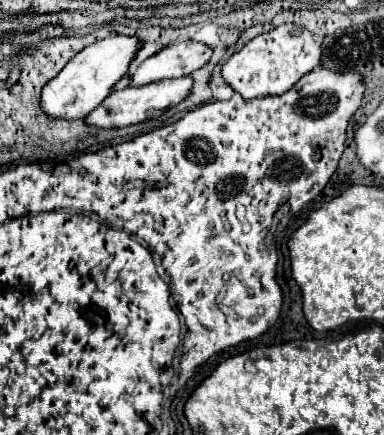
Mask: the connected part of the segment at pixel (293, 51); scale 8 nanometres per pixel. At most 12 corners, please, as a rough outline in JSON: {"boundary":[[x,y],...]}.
{"boundary":[[280,25],[222,65],[246,101],[284,95],[320,65],[310,31]]}

